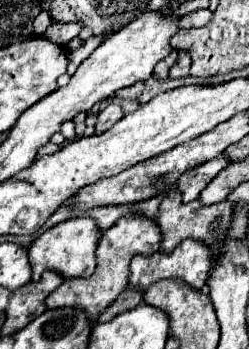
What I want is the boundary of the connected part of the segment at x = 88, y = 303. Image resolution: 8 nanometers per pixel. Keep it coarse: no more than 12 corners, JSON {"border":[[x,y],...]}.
{"border":[[133,213],[97,247],[91,277],[65,279],[47,307],[85,309],[95,323],[129,285],[135,255],[161,249],[157,221]]}

